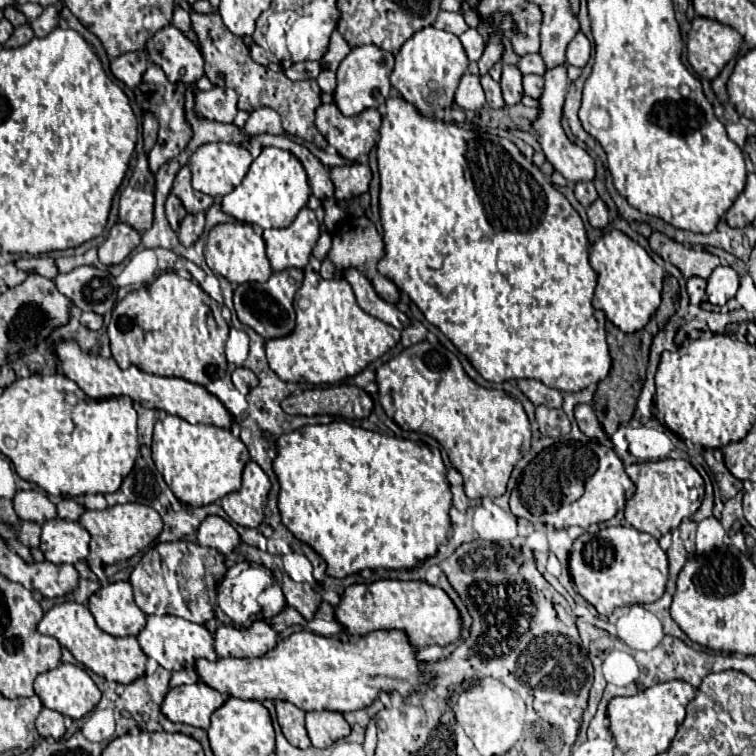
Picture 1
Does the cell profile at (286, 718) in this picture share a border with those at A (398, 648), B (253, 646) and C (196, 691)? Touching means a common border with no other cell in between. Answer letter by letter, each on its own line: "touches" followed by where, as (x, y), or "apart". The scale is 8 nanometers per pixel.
A: touches (292, 703)
B: apart
C: apart

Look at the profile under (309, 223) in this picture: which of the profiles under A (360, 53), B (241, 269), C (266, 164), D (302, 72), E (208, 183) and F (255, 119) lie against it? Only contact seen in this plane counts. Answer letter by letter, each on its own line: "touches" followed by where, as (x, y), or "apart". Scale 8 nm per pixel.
A: apart
B: touches (266, 252)
C: touches (288, 224)
D: apart
E: apart
F: apart

